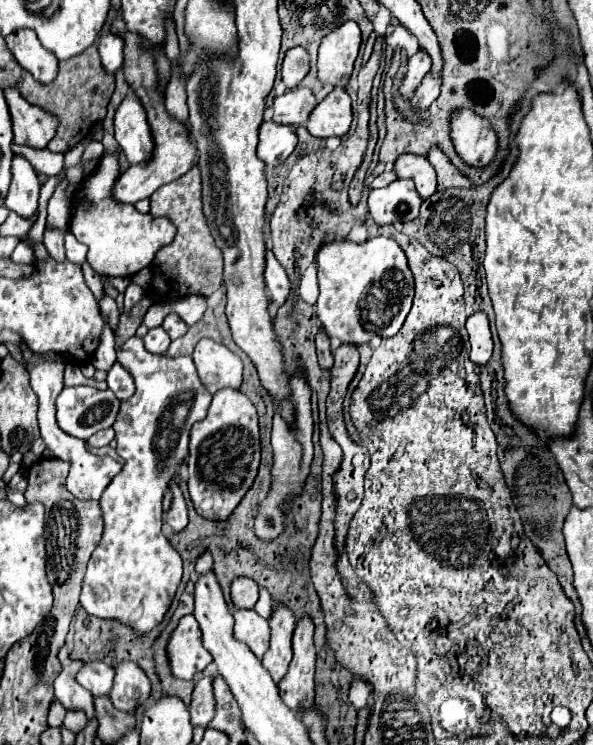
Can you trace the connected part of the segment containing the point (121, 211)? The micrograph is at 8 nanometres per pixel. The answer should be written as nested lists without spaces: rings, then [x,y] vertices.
[[[118,153],[102,155],[100,167],[84,179],[84,191],[76,195],[76,201],[90,201],[92,207],[72,213],[70,231],[74,237],[88,247],[88,263],[96,273],[114,275],[114,277],[132,277],[140,269],[150,267],[158,249],[168,245],[174,239],[174,225],[166,217],[142,215],[134,205],[116,203],[110,197],[112,185],[118,179]]]

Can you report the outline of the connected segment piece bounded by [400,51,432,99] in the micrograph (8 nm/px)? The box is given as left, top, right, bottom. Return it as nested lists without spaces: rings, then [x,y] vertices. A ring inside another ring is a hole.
[[[418,51],[414,57],[410,57],[408,61],[408,69],[406,69],[406,75],[400,83],[400,95],[404,99],[410,99],[410,95],[416,91],[416,87],[422,83],[424,75],[430,71],[430,59],[428,55],[424,55],[424,51]]]

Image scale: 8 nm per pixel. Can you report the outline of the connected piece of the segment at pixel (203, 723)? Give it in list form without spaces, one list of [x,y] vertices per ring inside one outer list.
[[[204,677],[192,693],[190,703],[190,715],[194,727],[208,727],[208,723],[214,719],[214,693],[212,693],[212,677]]]

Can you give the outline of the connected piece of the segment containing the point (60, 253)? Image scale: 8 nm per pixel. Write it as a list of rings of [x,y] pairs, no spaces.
[[[46,229],[44,231],[44,247],[48,249],[50,257],[58,263],[66,261],[66,253],[64,253],[64,235],[60,231],[54,229]]]

